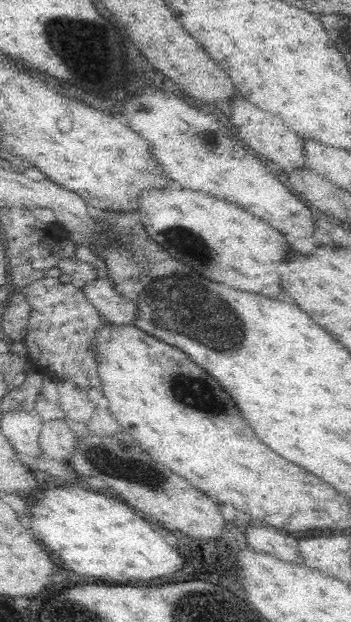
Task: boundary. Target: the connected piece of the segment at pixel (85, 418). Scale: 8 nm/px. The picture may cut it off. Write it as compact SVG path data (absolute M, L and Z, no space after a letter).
M58 381L57 391L60 395L58 407L67 414L67 417L78 423L90 423L96 405L87 396L86 388L78 387L74 383Z

